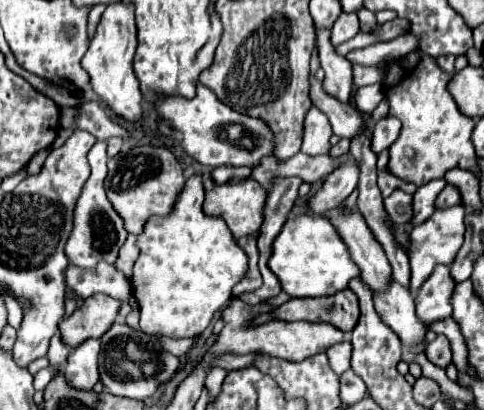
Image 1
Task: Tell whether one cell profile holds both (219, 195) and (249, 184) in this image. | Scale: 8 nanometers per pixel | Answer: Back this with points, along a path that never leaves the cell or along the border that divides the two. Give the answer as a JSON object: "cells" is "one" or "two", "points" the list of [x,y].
{"cells":"one","points":[[238,194]]}

